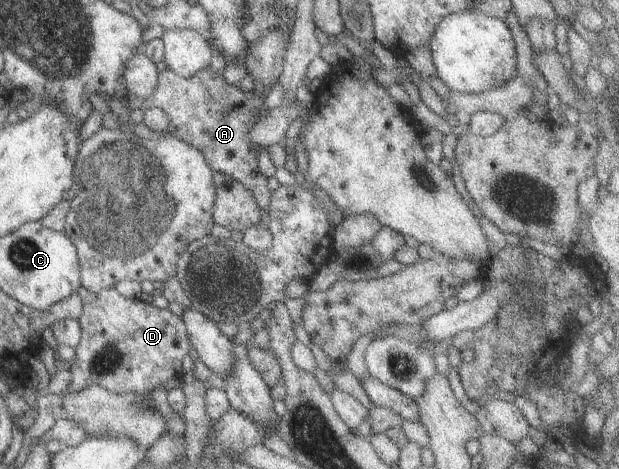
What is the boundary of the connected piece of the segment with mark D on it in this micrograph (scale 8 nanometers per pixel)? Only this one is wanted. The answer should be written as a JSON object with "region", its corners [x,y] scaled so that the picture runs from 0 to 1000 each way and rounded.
{"region":[[[183,612],[144,625],[123,616],[132,657],[121,682],[129,699],[128,729],[108,776],[115,810],[99,844],[115,844],[134,827],[160,823],[176,840],[218,840],[234,846],[250,825],[291,804],[292,772],[307,731],[291,674],[247,655],[226,638],[202,638]]]}

